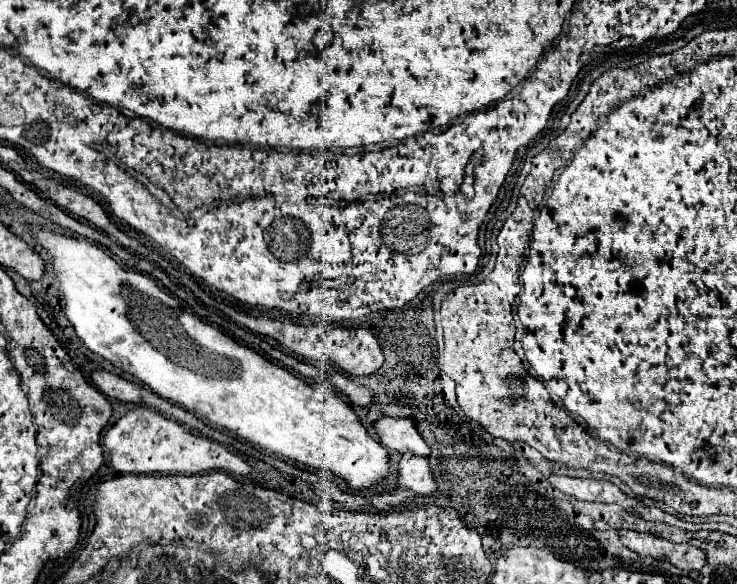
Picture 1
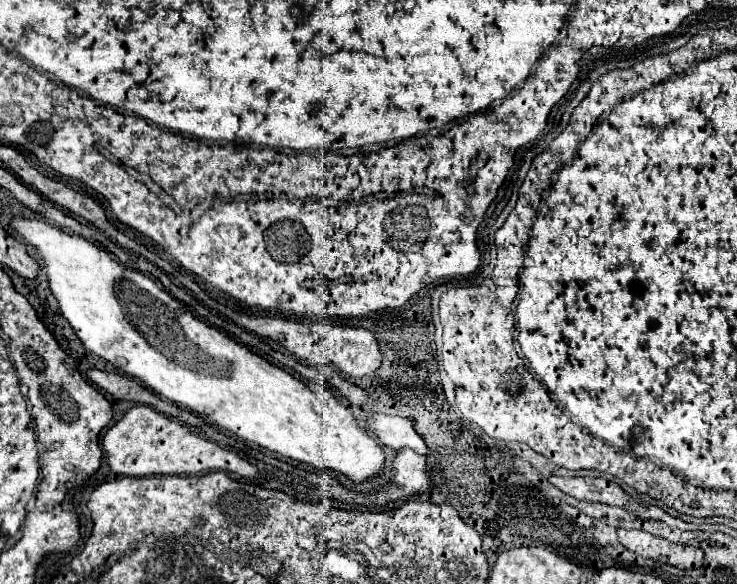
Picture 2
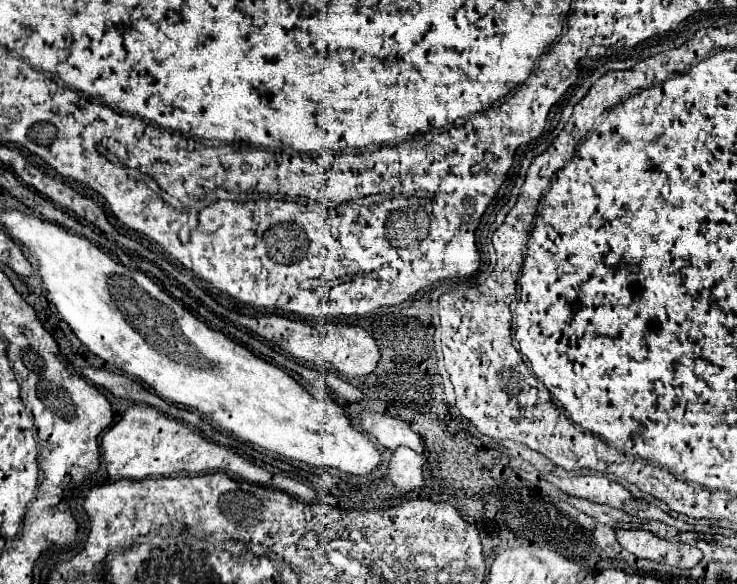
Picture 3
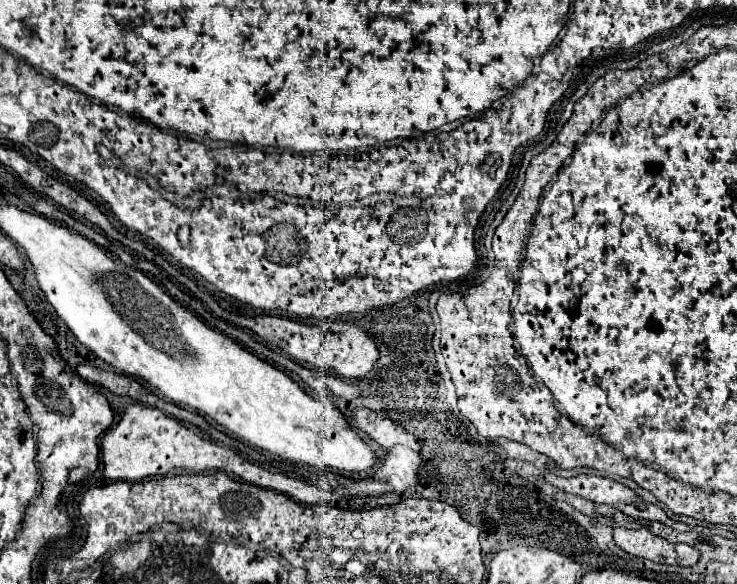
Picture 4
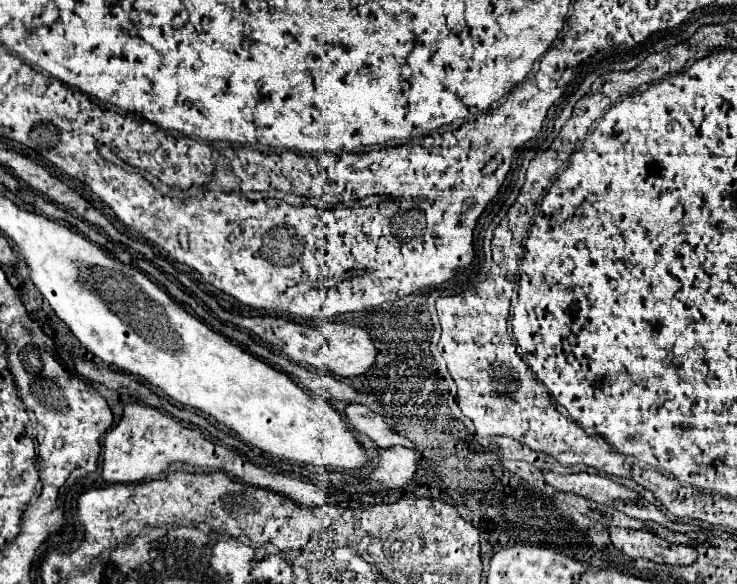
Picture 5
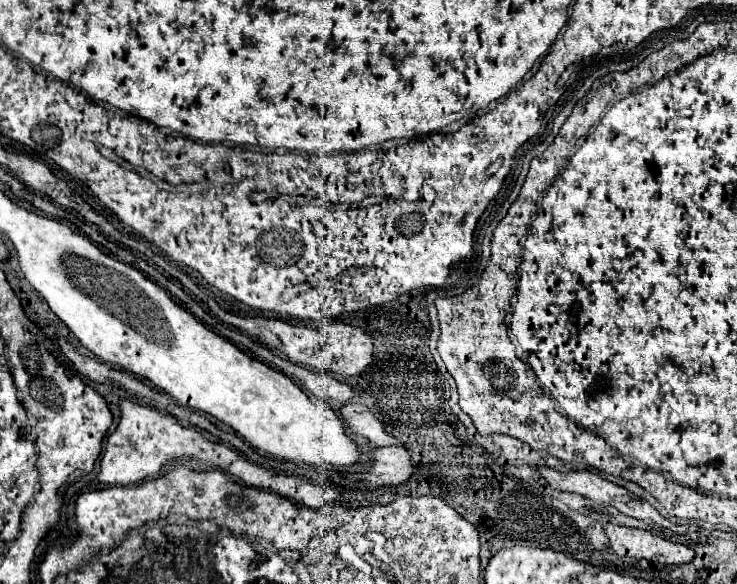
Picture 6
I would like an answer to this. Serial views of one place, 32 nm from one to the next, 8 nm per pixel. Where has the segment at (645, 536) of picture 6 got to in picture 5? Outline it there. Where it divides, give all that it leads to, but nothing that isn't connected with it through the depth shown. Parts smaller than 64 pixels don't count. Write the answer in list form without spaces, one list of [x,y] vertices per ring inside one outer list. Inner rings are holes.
[[[608,526],[612,546],[630,558],[646,558],[662,564],[692,564],[696,560],[696,550],[684,544],[670,544],[650,530],[630,530]]]

